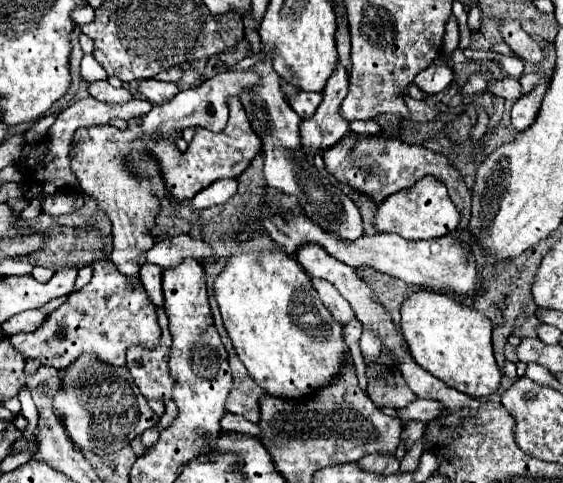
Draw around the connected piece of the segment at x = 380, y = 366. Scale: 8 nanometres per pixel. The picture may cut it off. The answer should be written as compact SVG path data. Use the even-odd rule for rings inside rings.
M383 350L377 362L369 362L367 358L363 360L367 366L367 394L377 406L399 410L415 400L415 394L405 384L397 358L391 352Z

